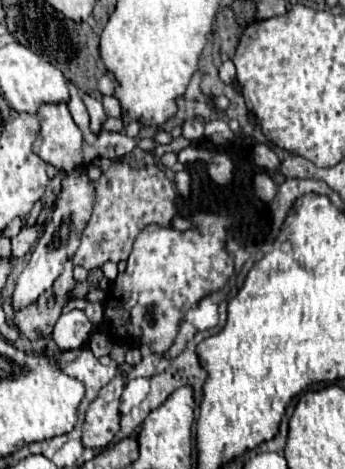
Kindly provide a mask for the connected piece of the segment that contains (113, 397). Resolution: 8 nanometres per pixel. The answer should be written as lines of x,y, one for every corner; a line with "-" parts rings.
120,377
112,379
98,397
88,405
86,417
84,417
84,431
82,431
82,443
92,449
106,447
114,435
120,429
120,393
122,393
124,381

